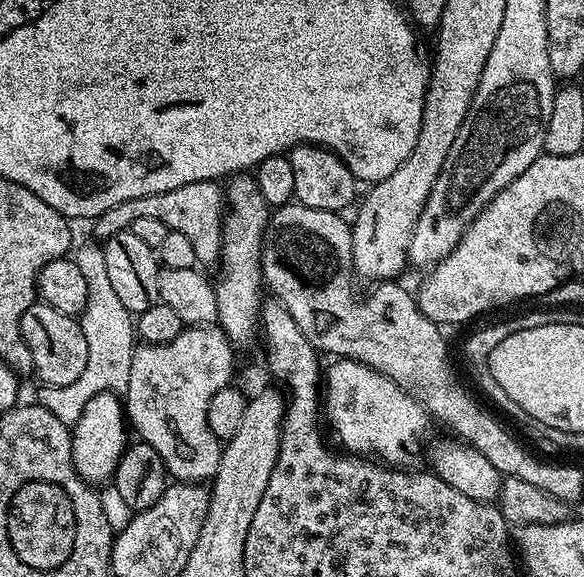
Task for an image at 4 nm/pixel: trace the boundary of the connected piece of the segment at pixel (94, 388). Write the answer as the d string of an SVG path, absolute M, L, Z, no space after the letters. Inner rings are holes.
M82 244L73 253L76 266L84 273L84 282L88 282L88 302L84 306L80 323L84 330L84 339L88 342L88 366L84 366L84 374L76 378L76 382L68 382L68 386L42 386L39 387L37 403L43 404L60 422L72 426L84 414L84 406L96 398L101 392L121 393L128 386L130 370L128 361L132 355L130 332L135 331L135 317L120 302L120 297L112 290L112 282L108 279L108 270L104 263L102 244ZM107 300L111 304L102 304ZM98 304L102 304L98 308Z

